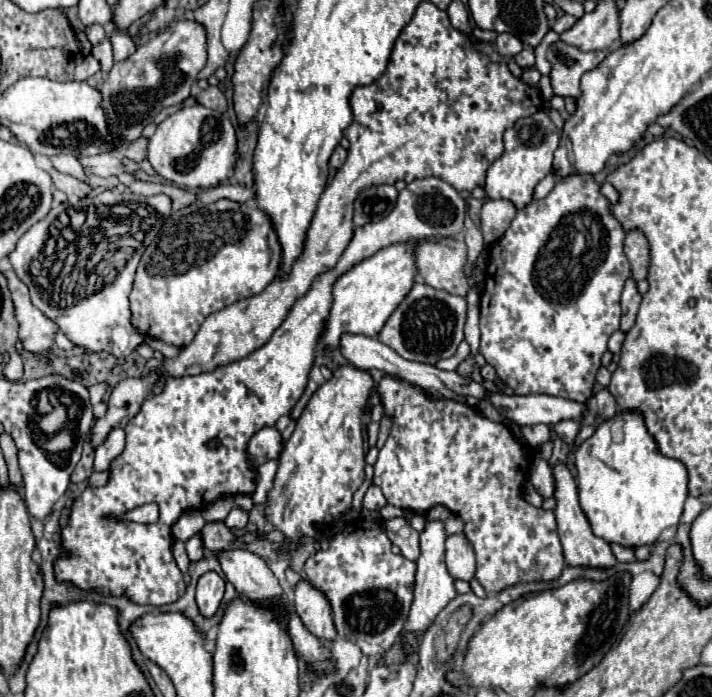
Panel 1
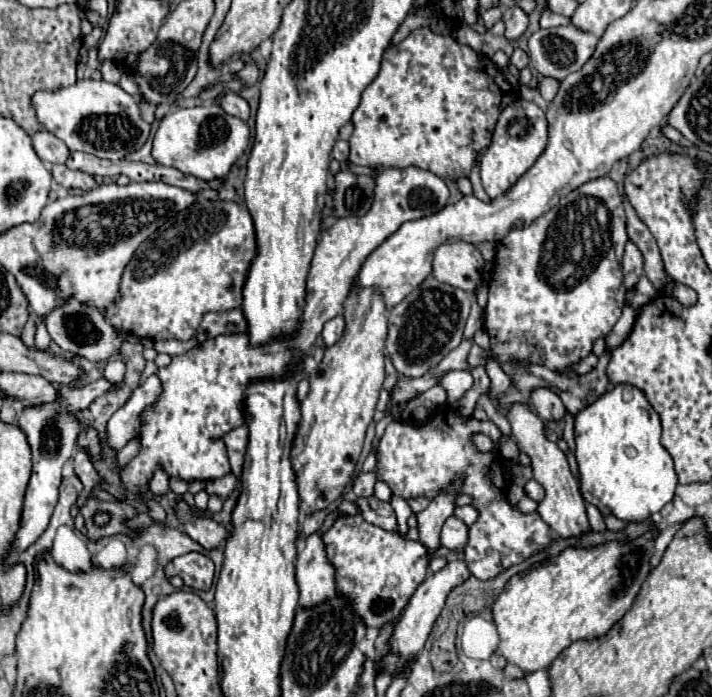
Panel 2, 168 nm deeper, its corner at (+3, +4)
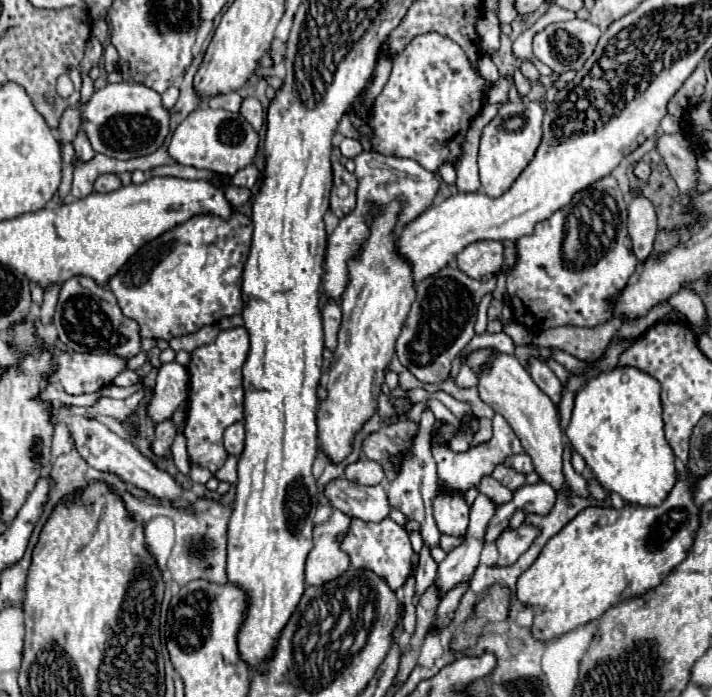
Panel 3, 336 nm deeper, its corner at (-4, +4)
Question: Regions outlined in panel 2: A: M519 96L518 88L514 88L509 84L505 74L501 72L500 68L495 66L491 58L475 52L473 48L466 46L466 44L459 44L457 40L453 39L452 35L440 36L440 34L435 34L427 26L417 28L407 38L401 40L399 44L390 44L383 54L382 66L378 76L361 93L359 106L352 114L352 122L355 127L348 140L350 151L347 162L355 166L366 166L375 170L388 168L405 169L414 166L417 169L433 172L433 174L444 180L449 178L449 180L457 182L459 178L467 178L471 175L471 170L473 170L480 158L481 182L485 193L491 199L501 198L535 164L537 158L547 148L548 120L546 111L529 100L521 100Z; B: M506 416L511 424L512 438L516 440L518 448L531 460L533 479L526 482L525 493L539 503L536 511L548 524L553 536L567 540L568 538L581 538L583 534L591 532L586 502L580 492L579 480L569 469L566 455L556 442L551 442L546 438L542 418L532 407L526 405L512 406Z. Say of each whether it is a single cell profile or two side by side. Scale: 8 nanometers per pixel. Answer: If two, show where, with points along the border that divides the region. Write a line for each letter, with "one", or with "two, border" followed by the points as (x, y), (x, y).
A: two, border (519, 99), (511, 103), (498, 116), (489, 144), (481, 153), (481, 157)
B: two, border (533, 479), (544, 490), (544, 496), (540, 502)

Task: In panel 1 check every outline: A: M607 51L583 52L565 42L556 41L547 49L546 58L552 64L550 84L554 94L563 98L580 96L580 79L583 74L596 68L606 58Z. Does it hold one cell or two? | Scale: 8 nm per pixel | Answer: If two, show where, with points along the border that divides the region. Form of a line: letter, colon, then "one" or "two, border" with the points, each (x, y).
A: one

